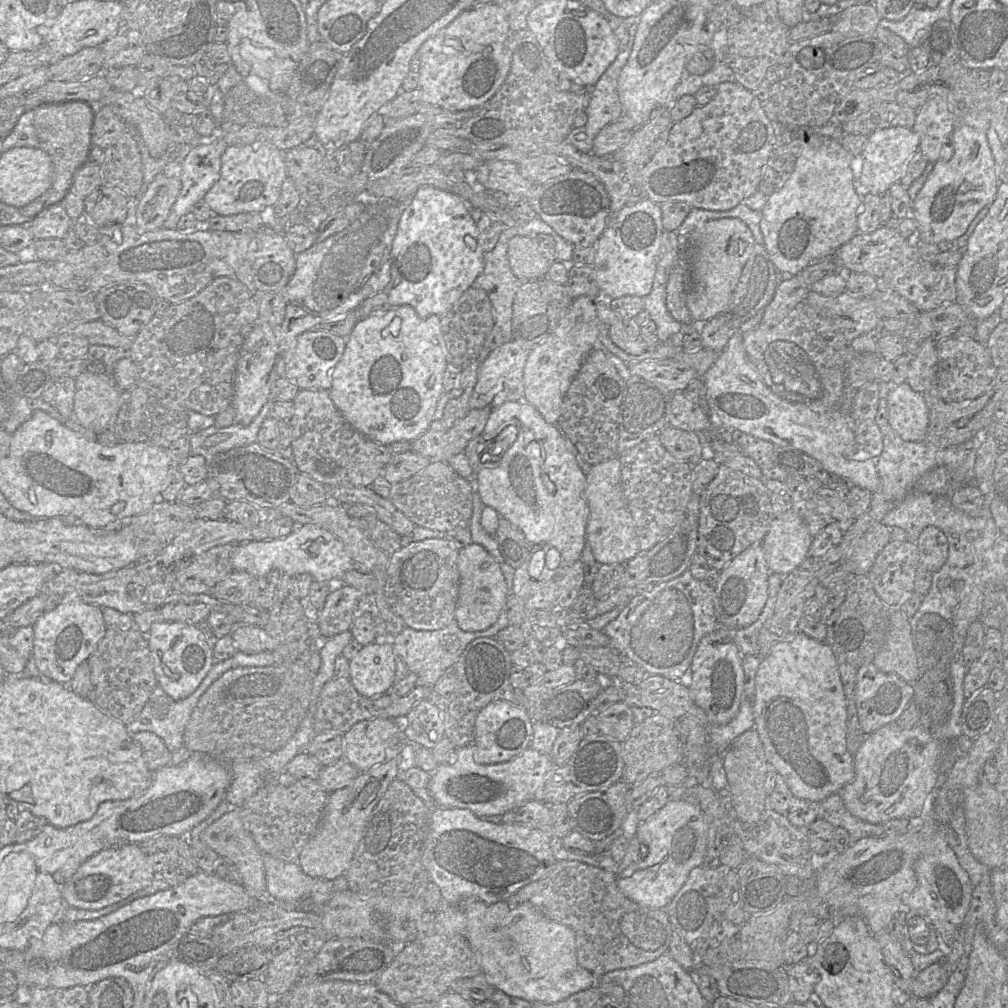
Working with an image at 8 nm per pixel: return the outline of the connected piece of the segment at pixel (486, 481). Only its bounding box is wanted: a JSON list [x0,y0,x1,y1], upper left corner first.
[476,399,590,563]

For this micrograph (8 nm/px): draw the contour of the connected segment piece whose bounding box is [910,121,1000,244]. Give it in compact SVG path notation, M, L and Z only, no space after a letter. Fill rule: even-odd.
M958 121L953 133L954 154L947 161L937 161L932 172L912 202L913 216L918 224L916 237L938 244L958 239L968 230L969 225L984 207L990 205L997 193L999 180L996 165L984 131Z

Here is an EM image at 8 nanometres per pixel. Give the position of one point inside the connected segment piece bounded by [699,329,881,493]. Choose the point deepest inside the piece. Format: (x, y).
(737, 397)

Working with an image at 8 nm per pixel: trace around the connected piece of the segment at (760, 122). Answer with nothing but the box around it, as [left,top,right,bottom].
[636,81,774,210]

